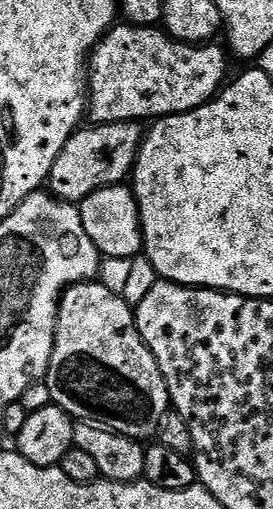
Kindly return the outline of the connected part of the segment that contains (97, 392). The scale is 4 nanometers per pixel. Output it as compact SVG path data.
M99 280L79 282L69 287L59 299L55 347L45 381L52 403L70 414L72 419L102 426L104 430L130 438L154 439L161 428L161 416L172 409L165 376L161 376L161 368L137 328L134 309L122 294L114 294Z

